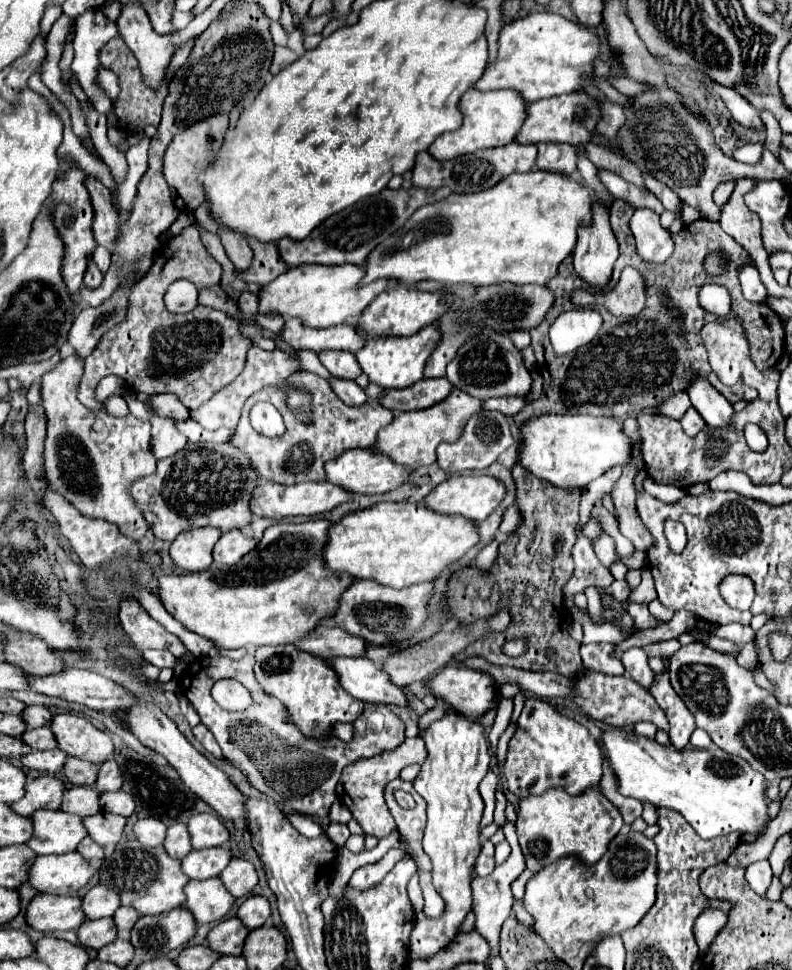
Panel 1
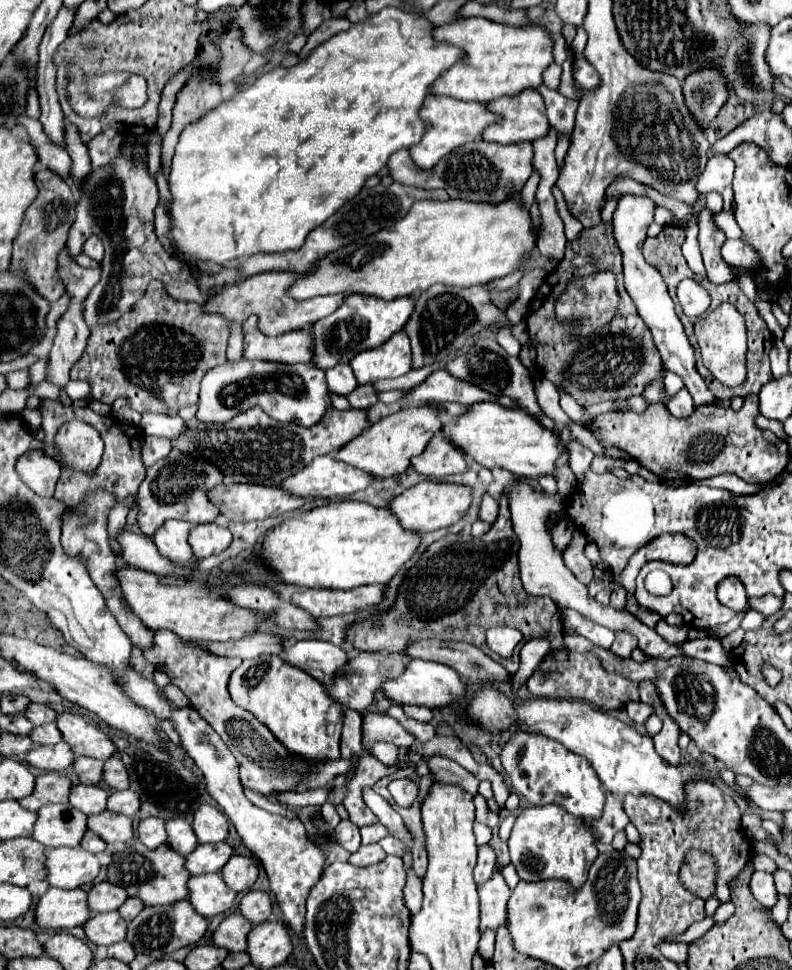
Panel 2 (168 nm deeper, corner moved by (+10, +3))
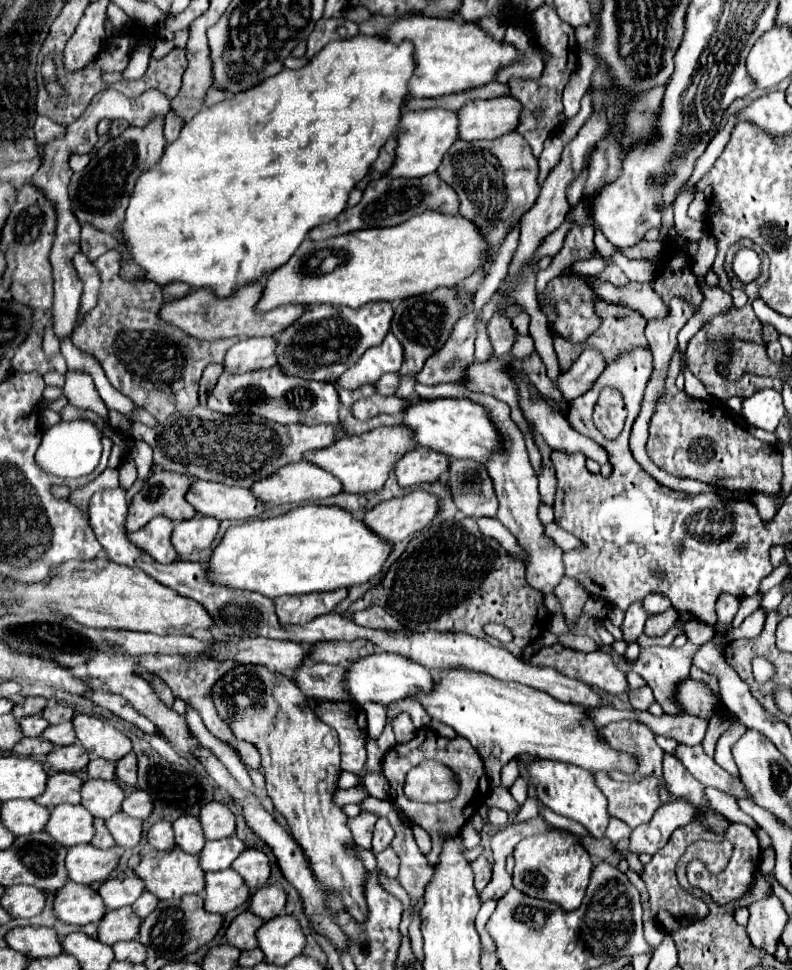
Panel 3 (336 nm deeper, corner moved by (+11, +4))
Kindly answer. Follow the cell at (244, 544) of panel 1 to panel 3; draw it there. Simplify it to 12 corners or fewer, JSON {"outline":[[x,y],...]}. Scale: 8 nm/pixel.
{"outline":[[194,516],[174,524],[172,546],[184,556],[212,546],[218,520]]}

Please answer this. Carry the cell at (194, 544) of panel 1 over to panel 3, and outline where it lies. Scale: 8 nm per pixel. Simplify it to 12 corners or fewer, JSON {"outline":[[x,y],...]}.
{"outline":[[156,516],[128,540],[156,562],[178,558],[170,542],[172,520]]}

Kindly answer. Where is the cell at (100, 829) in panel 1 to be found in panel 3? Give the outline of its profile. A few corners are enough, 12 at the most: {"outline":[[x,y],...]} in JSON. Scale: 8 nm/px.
{"outline":[[126,812],[108,818],[116,844],[134,848],[142,840],[142,820]]}

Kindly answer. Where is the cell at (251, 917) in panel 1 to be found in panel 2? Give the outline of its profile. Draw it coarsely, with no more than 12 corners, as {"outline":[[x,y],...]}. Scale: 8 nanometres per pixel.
{"outline":[[263,891],[245,893],[239,913],[253,925],[271,915],[271,897]]}

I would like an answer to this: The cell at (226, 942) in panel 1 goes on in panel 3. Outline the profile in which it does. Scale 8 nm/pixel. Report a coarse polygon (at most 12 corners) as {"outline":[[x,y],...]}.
{"outline":[[242,912],[228,926],[228,942],[240,950],[258,946],[256,930],[264,920]]}

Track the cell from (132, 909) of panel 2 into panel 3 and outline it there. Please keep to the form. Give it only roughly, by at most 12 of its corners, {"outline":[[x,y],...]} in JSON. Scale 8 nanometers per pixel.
{"outline":[[150,892],[144,894],[132,904],[140,918],[156,908],[158,900]]}

